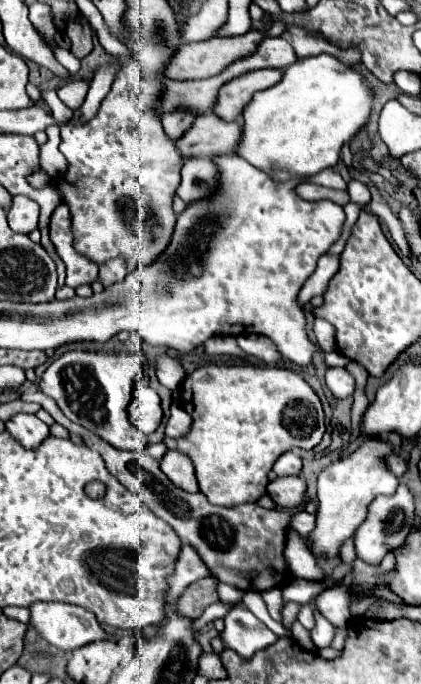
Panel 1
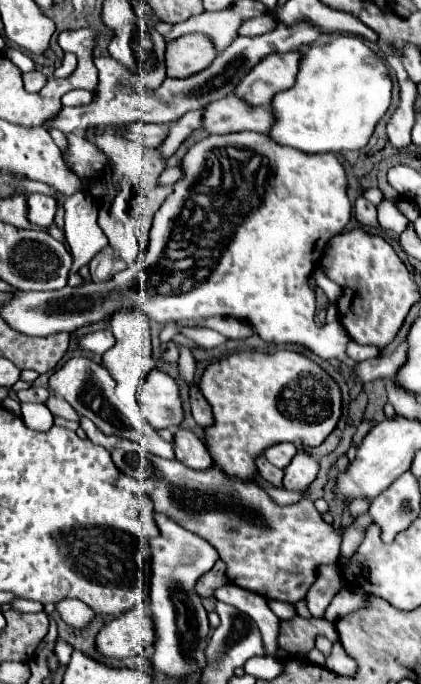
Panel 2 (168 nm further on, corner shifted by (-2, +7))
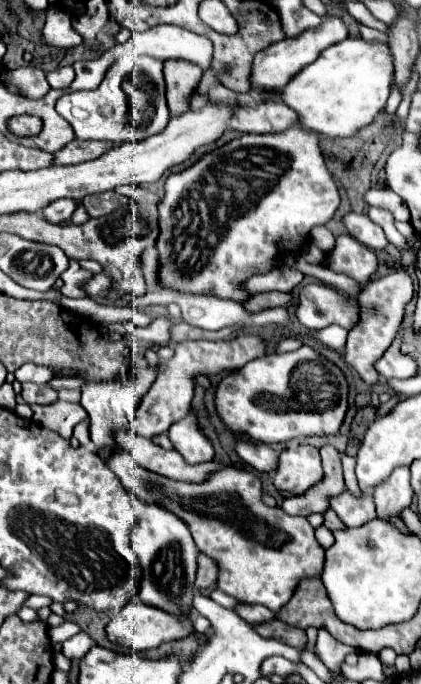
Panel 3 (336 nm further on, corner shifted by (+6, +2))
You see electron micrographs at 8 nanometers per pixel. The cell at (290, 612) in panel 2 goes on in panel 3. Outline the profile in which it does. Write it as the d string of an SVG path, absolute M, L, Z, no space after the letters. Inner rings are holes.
M236 604L234 610L236 610L236 614L240 614L240 618L244 618L246 622L252 622L252 624L260 624L260 622L274 618L274 612L260 604Z

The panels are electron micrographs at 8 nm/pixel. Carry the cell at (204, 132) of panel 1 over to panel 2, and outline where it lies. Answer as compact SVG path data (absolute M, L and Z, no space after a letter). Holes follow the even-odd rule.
M226 95L204 109L202 127L210 135L228 135L236 131L268 133L272 121L274 117L268 107L254 107L240 101L236 95Z

